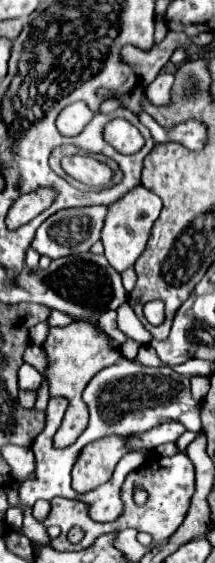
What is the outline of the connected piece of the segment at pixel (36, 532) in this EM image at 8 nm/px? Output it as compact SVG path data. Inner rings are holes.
M32 507L26 508L24 512L25 520L23 520L23 528L21 532L31 540L37 542L41 546L51 546L51 538L47 534L47 528L43 528L43 524L39 524L32 516Z

